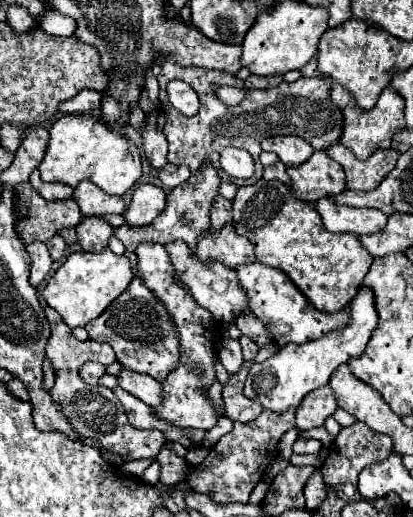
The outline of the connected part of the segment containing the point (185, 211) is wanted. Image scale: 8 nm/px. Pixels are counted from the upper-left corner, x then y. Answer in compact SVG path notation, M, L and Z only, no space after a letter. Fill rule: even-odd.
M203 163L203 167L199 171L195 171L183 185L175 187L169 197L167 197L167 207L163 209L163 213L149 225L145 227L131 227L131 225L123 225L119 229L115 229L115 237L125 245L127 251L135 251L135 247L143 241L153 241L153 243L171 243L171 241L185 241L191 249L195 249L195 239L197 235L209 231L211 223L209 223L209 207L219 191L219 175L217 169L211 167L211 163Z

